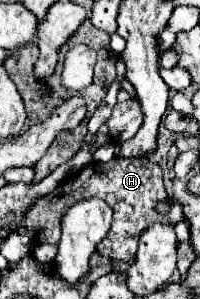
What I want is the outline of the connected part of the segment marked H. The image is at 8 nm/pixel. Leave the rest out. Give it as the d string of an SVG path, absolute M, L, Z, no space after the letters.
M114 157L108 163L92 161L72 179L66 177L50 195L38 199L34 203L32 211L28 213L28 219L24 221L26 231L20 231L20 235L26 235L34 245L36 243L57 245L61 237L62 215L68 211L68 205L78 203L78 201L88 199L88 197L100 197L114 211L112 229L108 231L108 235L102 241L102 255L112 259L114 263L134 263L140 233L144 231L144 227L148 227L148 223L162 221L164 217L168 221L174 221L174 223L184 219L180 203L172 203L168 213L160 215L156 211L158 203L168 201L168 193L164 191L164 179L162 179L162 167L160 165L152 163L146 157L134 157L134 159Z

